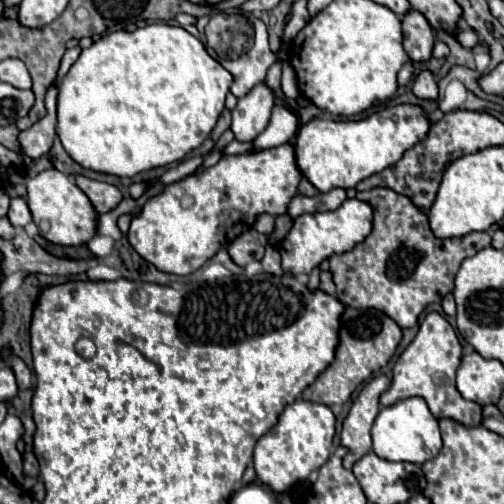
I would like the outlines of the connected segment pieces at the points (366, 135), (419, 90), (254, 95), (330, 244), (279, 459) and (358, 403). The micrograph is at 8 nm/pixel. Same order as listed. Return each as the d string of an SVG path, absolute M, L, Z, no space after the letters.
M397 104L363 120L315 118L297 132L297 166L319 192L329 192L331 188L355 188L361 180L395 164L405 150L423 142L429 128L431 122L423 108L413 104Z
M421 70L413 78L413 94L419 98L437 98L437 82L429 70Z
M265 82L257 84L255 88L251 88L247 96L239 98L233 110L233 124L231 124L235 138L243 142L255 140L267 128L273 106L275 94Z
M347 198L337 210L331 212L315 212L303 214L295 218L291 232L281 242L279 252L283 258L283 270L293 272L295 276L309 276L313 268L317 268L323 260L333 254L345 254L355 248L355 244L363 242L371 234L371 206L357 198Z
M295 400L289 404L283 414L279 416L277 426L261 436L255 444L255 472L257 478L267 484L273 492L285 492L295 482L305 480L313 470L319 470L331 456L335 436L335 416L329 406L309 402L309 400Z
M375 376L355 398L349 416L343 422L341 444L349 448L355 458L365 456L371 450L371 424L379 414L379 396L391 386L387 376Z

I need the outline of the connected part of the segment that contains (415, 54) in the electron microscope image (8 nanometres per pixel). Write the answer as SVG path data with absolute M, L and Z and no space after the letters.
M409 10L403 18L403 46L405 52L415 62L425 62L431 58L433 50L433 28L421 12Z

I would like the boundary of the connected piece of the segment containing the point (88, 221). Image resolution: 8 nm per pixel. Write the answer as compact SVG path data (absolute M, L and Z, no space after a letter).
M55 168L27 180L27 204L40 234L53 244L83 246L97 234L99 212L73 178Z

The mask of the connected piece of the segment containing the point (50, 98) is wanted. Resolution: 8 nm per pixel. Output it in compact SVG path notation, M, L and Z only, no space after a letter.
M51 88L47 92L47 116L33 124L29 130L23 130L19 134L19 142L25 150L25 154L33 156L33 158L39 158L41 154L47 154L51 144L53 144L53 138L55 138L55 102L57 102L57 90Z

